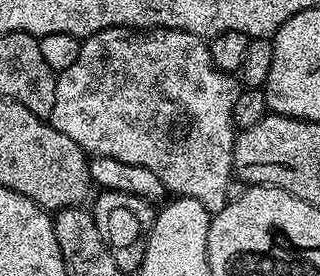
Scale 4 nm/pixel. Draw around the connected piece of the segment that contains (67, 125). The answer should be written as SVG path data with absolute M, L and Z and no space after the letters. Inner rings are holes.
M111 27L87 36L74 65L57 74L50 122L58 133L66 133L89 156L114 157L126 161L126 165L142 165L142 169L157 175L165 192L202 201L209 213L215 213L230 199L228 182L234 179L232 150L238 134L232 114L241 90L237 76L220 71L210 57L207 42L194 33L163 29L145 33Z

